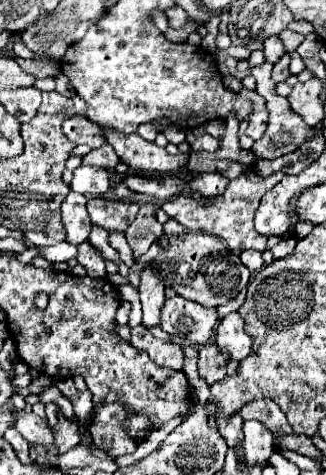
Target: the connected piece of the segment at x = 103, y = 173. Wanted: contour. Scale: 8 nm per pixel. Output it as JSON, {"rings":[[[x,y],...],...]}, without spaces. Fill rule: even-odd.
{"rings":[[[82,165],[74,171],[74,179],[72,179],[70,189],[76,193],[82,193],[86,197],[104,195],[110,189],[110,173],[102,167]]]}

